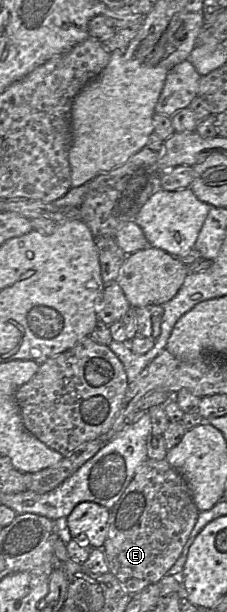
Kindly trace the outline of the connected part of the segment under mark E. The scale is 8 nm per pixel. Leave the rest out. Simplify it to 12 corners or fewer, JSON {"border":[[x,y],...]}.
{"border":[[166,459],[110,509],[102,548],[128,594],[167,575],[199,512]]}

